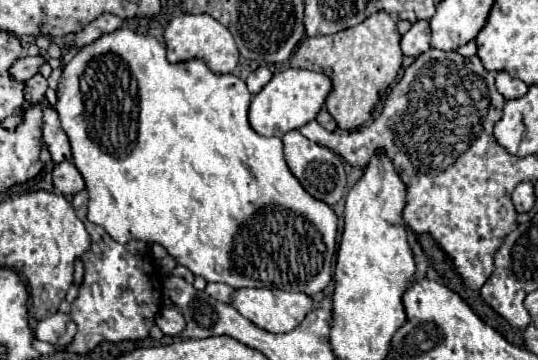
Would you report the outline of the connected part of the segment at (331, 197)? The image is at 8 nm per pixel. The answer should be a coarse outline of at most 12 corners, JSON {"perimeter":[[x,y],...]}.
{"perimeter":[[300,131],[282,137],[302,187],[336,205],[346,187],[340,155]]}

